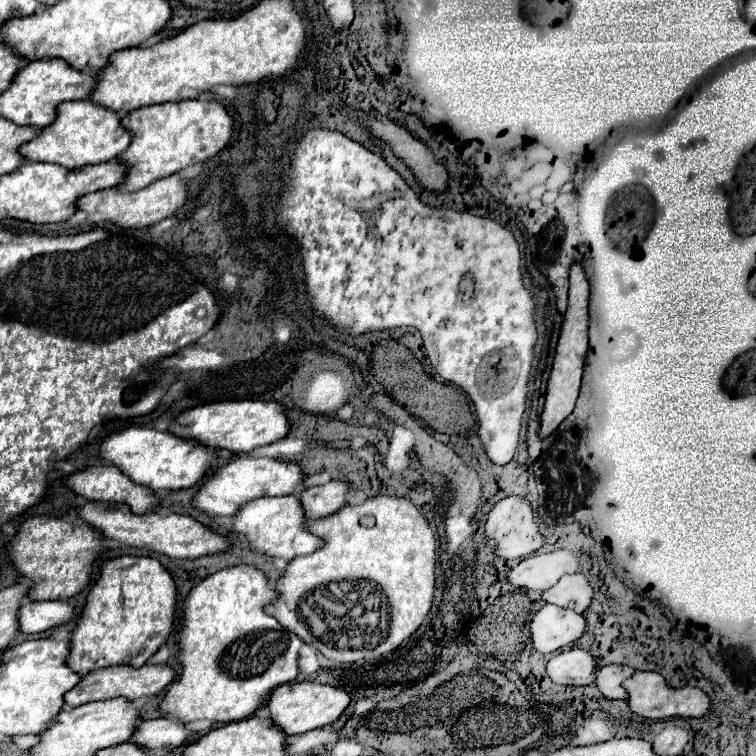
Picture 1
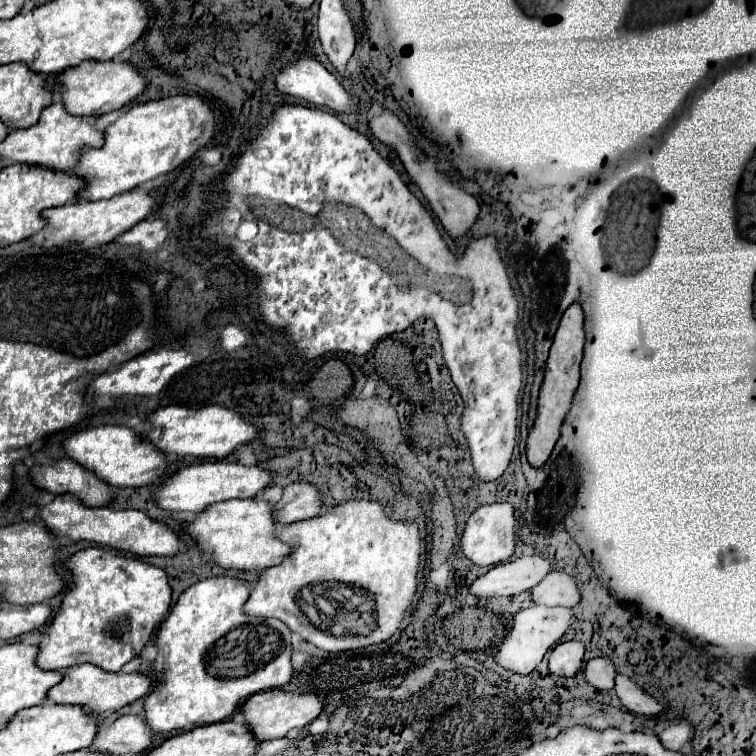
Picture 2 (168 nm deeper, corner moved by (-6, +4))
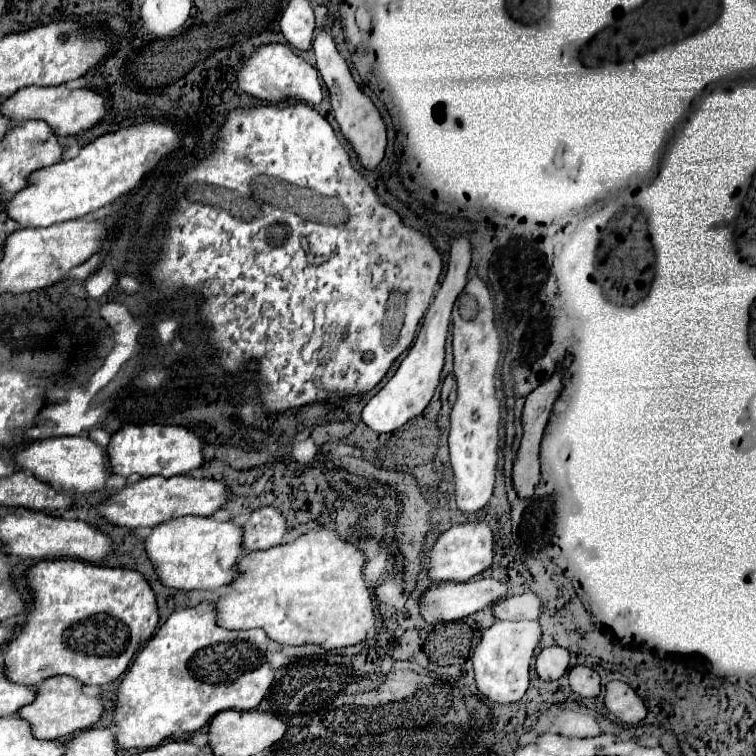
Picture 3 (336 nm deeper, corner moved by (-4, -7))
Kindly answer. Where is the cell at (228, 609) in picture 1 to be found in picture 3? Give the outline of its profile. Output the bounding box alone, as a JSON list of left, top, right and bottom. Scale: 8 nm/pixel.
[117,603,275,749]

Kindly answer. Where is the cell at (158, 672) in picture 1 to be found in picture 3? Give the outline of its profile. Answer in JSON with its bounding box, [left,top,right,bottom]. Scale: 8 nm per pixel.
[19,675,105,739]

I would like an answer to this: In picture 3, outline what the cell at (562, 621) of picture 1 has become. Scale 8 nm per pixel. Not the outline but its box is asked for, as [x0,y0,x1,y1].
[471,621,543,703]

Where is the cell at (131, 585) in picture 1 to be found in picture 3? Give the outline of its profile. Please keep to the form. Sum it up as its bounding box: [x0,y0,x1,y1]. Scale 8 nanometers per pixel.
[5,559,159,687]

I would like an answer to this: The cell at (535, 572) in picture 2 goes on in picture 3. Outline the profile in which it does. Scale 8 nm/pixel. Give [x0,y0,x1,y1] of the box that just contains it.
[421,579,511,623]

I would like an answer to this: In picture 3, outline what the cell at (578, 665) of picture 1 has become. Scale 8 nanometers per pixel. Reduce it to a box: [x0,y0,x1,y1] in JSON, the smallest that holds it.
[537,647,569,681]

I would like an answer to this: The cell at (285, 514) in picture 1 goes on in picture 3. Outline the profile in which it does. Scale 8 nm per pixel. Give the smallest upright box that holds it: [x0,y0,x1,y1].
[145,515,245,591]

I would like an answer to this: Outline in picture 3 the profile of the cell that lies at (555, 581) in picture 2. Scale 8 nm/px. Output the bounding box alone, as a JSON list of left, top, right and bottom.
[493,593,543,621]

